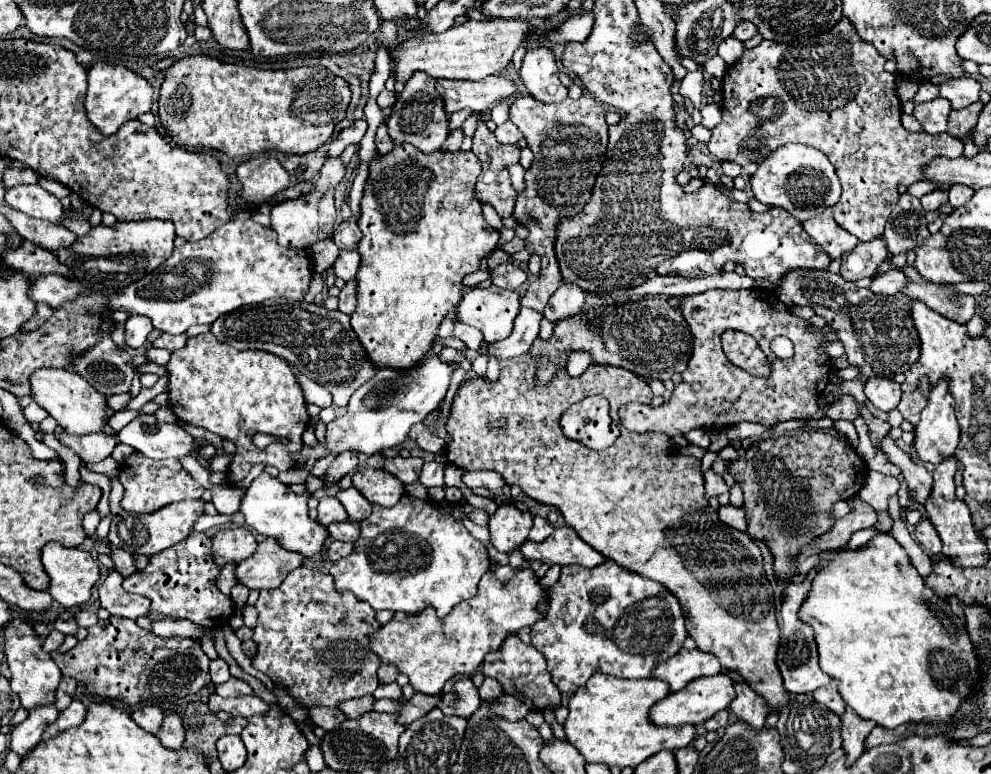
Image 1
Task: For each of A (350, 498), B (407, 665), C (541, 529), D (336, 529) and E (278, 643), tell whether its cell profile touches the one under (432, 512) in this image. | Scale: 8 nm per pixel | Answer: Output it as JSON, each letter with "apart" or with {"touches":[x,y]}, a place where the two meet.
{"A":{"touches":[368,516]},"B":{"touches":[451,609]},"C":"apart","D":{"touches":[360,532]},"E":{"touches":[351,592]}}

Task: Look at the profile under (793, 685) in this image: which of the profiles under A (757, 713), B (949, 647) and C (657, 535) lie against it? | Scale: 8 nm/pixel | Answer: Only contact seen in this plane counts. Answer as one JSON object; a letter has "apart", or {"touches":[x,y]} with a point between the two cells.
{"A":"apart","B":{"touches":[811,627]},"C":{"touches":[777,663]}}

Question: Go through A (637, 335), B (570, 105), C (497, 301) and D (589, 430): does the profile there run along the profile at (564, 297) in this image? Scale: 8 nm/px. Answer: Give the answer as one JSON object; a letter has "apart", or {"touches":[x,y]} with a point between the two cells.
{"A":{"touches":[567,318]},"B":{"touches":[551,295]},"C":"apart","D":"apart"}

